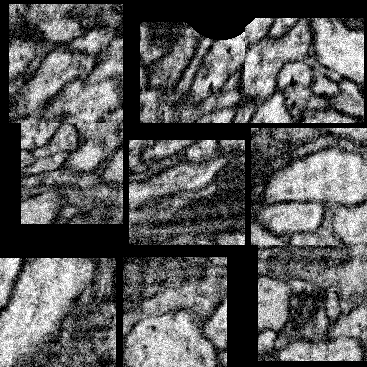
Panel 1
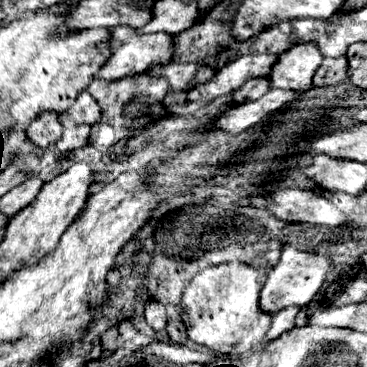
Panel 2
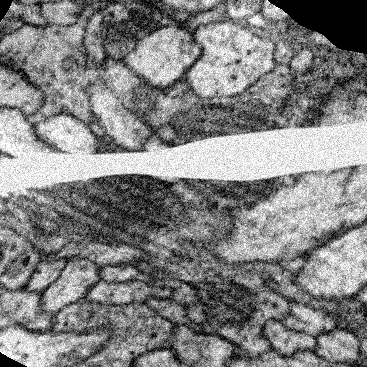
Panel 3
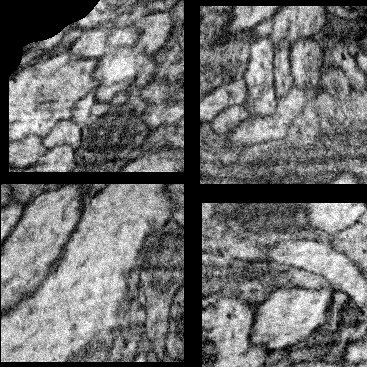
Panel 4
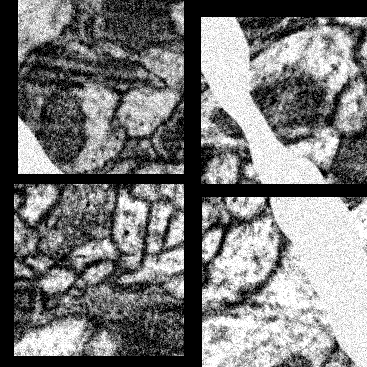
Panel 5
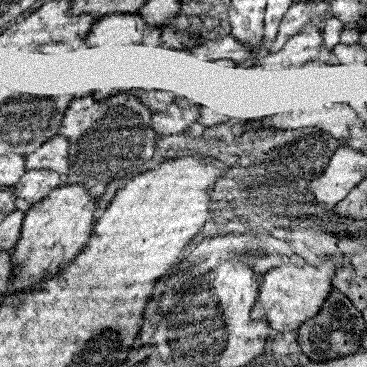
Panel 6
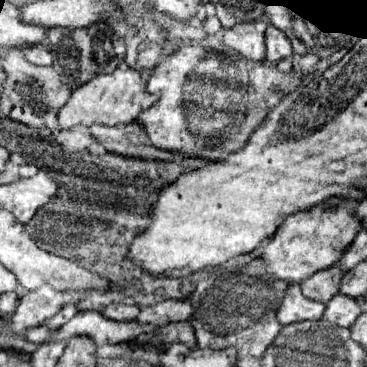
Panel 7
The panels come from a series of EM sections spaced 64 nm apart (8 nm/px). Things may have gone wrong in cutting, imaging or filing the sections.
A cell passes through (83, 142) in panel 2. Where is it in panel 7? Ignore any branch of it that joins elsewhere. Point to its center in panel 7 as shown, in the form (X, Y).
(319, 287)

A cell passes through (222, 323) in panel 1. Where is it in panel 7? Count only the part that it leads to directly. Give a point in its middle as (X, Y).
(114, 99)

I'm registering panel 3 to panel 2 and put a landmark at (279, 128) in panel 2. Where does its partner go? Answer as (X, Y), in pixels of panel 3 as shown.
(113, 225)

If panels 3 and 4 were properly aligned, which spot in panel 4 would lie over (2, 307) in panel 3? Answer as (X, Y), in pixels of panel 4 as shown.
(293, 26)

